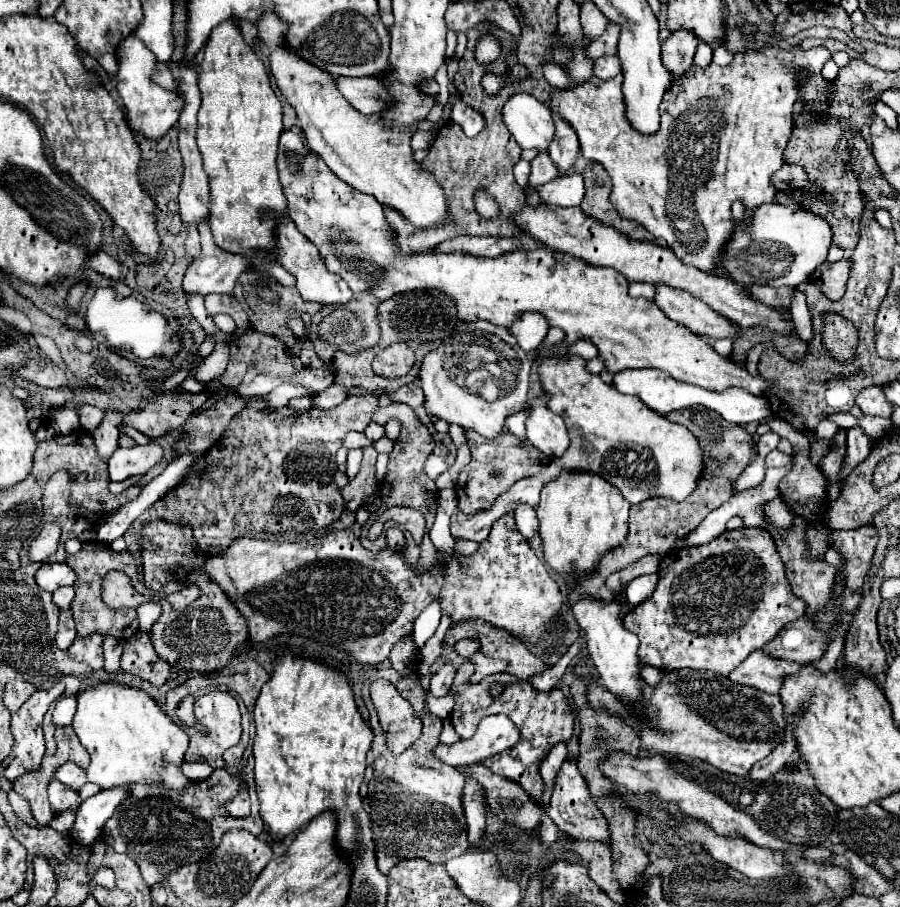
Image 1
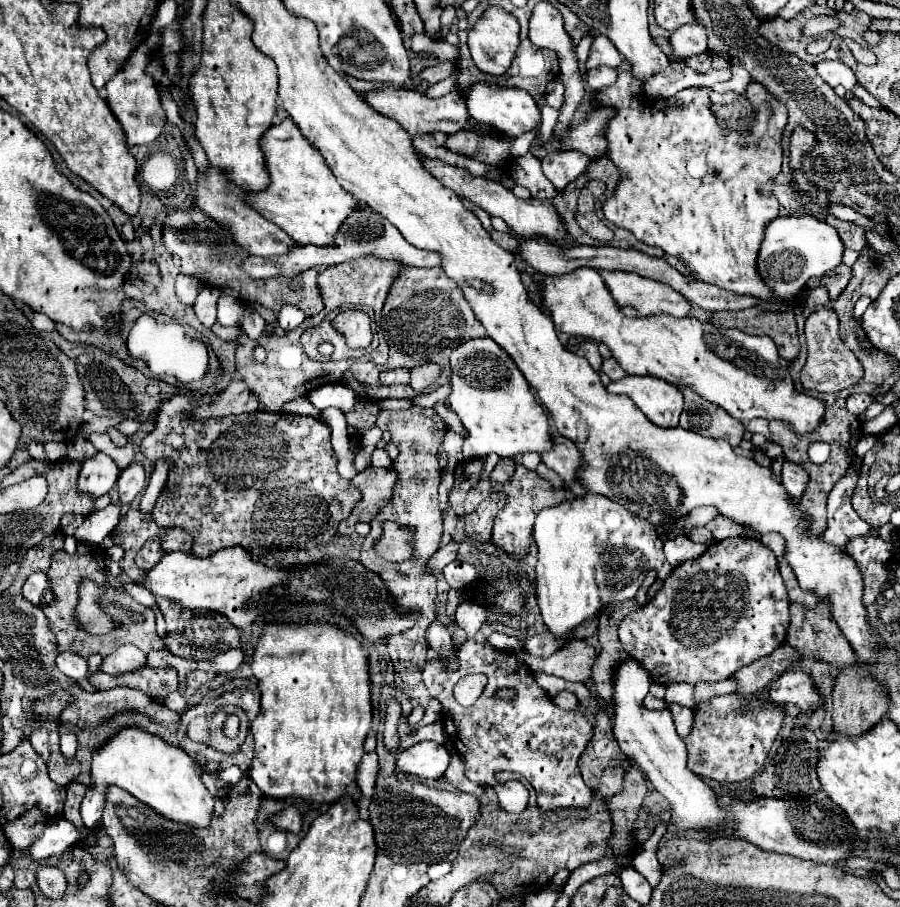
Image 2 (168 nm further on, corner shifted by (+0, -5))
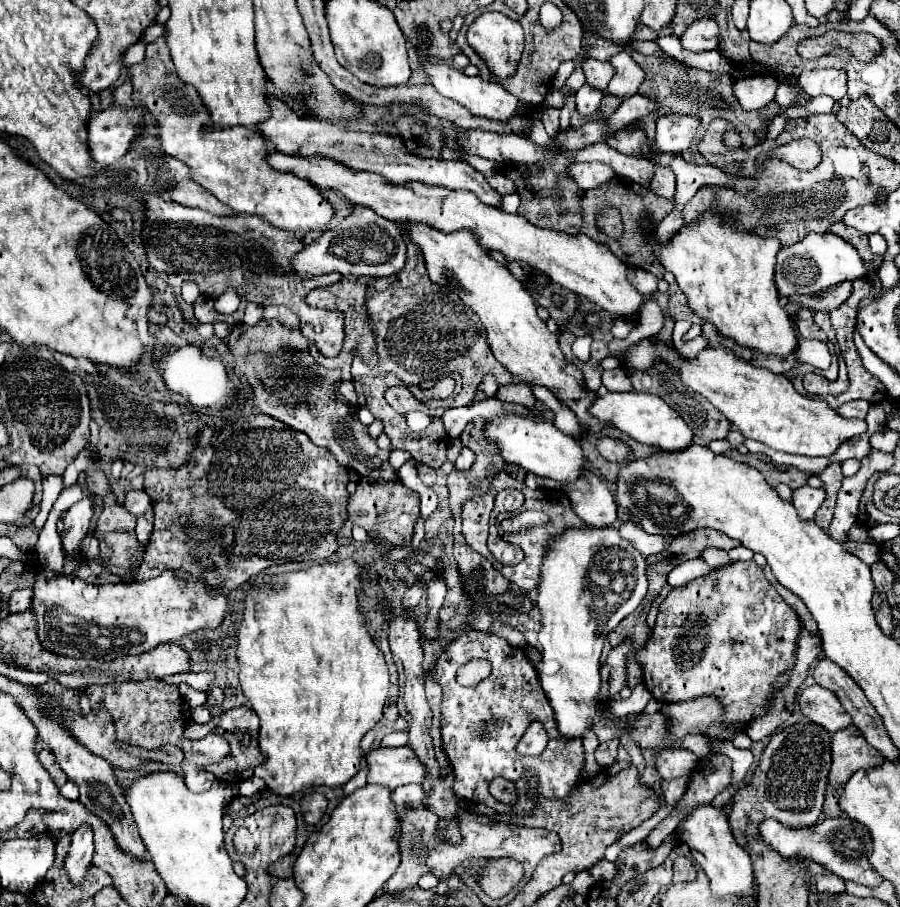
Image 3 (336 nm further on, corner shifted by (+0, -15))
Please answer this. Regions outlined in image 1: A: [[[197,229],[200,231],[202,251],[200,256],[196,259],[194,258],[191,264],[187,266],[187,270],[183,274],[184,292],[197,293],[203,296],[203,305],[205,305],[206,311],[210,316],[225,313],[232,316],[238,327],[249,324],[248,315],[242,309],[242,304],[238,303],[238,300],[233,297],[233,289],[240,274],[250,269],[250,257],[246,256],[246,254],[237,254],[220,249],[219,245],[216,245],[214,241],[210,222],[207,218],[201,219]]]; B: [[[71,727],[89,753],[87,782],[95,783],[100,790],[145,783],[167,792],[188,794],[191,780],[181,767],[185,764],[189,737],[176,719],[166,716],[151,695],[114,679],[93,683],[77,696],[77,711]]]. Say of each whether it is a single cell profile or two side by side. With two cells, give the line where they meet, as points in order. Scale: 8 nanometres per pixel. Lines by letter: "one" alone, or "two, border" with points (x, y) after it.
A: two, border (232, 294), (210, 292), (203, 296)
B: one

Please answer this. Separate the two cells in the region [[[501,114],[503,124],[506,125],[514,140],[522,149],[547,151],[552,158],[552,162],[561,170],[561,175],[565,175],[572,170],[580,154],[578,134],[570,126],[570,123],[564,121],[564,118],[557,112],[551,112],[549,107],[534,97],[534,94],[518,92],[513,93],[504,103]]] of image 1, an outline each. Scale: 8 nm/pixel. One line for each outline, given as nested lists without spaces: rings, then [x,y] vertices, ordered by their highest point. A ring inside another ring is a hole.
[[[513,93],[502,107],[502,122],[524,150],[547,151],[554,137],[551,110],[534,94]]]
[[[551,112],[551,116],[555,125],[555,133],[547,153],[552,158],[552,162],[561,170],[561,175],[565,175],[572,170],[580,154],[578,134],[570,126],[570,123],[564,121],[564,118],[557,112]]]

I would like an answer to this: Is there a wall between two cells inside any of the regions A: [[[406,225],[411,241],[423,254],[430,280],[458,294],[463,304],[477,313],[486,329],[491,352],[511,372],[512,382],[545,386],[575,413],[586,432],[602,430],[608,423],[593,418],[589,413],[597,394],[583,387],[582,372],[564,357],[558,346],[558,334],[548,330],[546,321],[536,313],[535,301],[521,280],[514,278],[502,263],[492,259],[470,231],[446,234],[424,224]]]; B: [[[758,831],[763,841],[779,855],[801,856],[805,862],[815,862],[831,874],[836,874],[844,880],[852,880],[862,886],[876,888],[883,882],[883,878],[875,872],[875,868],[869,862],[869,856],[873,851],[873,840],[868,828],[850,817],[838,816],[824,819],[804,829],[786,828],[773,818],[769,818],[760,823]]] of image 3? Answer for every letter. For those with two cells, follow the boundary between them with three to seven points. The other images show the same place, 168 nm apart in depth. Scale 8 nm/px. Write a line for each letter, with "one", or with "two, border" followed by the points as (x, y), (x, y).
A: one
B: one

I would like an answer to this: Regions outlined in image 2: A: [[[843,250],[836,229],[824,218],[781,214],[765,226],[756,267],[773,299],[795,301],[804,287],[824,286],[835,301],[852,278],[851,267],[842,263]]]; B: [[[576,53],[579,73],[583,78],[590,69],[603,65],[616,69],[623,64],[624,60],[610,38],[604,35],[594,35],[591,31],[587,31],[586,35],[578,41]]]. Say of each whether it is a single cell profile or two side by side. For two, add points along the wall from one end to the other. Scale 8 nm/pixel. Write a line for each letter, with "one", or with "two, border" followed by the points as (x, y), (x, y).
A: two, border (841, 263), (821, 276), (812, 277), (806, 283), (807, 286)
B: two, border (595, 35), (585, 59), (584, 66), (587, 70)

